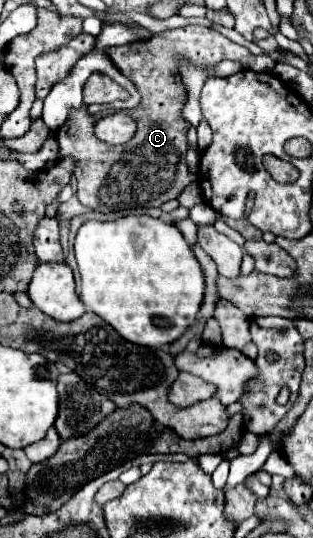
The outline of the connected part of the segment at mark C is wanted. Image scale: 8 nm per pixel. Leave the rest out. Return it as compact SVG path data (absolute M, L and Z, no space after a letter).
M199 24L165 30L155 34L151 40L137 40L125 46L115 46L109 52L109 58L113 64L117 64L117 70L121 70L121 74L125 74L137 86L141 94L139 106L131 110L131 116L137 122L137 134L129 144L107 146L93 136L93 126L99 116L89 114L87 110L73 110L61 130L55 132L59 142L59 156L45 166L45 170L49 170L55 162L73 158L73 176L77 178L79 186L79 202L103 214L133 208L159 208L163 202L177 198L189 184L199 182L199 176L193 174L185 162L187 130L191 124L181 116L181 110L187 104L187 90L181 80L175 80L181 76L177 62L179 58L187 58L197 68L207 70L209 76L217 76L211 72L211 68L221 60L237 60L243 64L243 68L253 72L273 72L277 64L271 56L251 54L245 46L231 42L221 32Z

